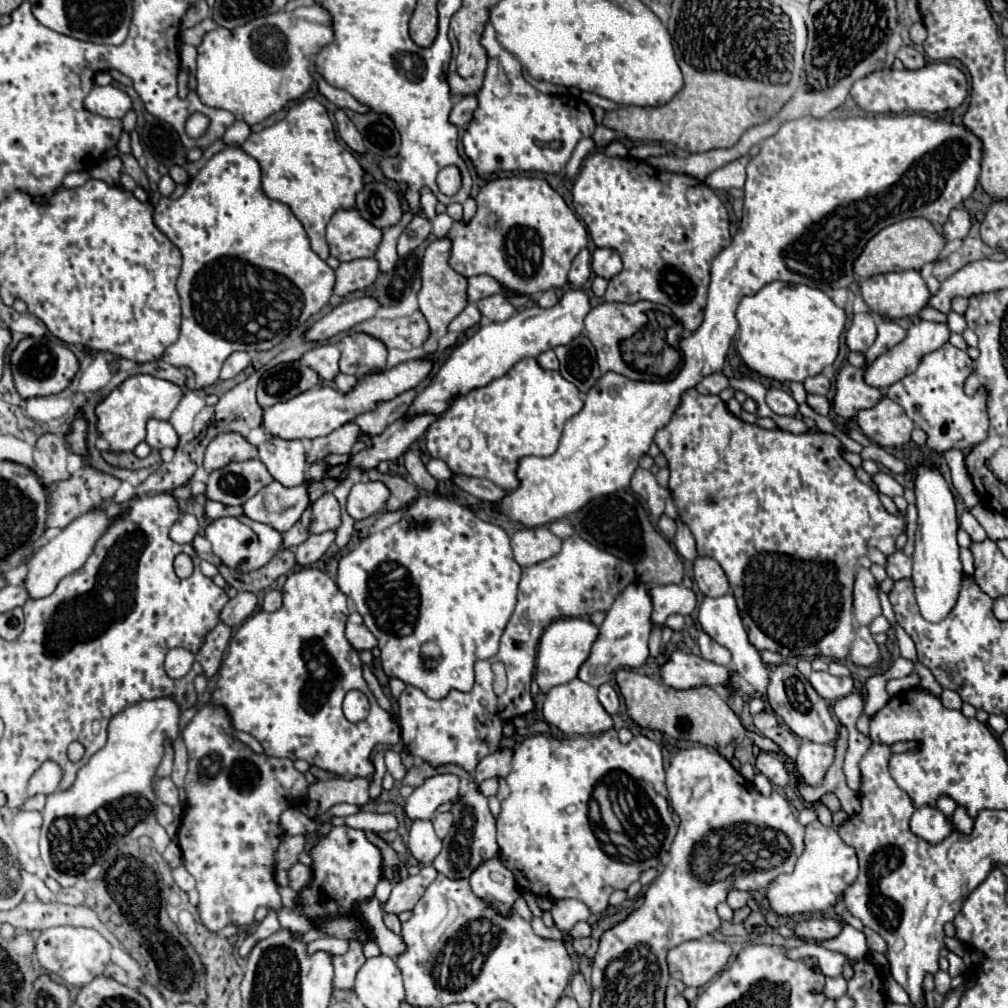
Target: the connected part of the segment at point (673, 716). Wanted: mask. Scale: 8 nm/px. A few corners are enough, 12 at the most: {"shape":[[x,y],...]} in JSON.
{"shape":[[626,668],[616,672],[628,716],[674,740],[728,746],[748,737],[710,686],[674,690]]}

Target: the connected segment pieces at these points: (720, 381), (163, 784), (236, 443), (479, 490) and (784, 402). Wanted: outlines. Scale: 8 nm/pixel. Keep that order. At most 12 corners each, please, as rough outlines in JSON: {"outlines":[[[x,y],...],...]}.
{"outlines":[[[722,372],[708,374],[696,384],[700,394],[720,394],[728,388]],[[160,778],[156,794],[168,806],[180,804],[178,788],[170,778]],[[220,434],[206,448],[214,472],[258,454],[240,434]],[[452,474],[452,482],[482,502],[498,502],[506,490],[484,478]],[[770,388],[766,404],[782,416],[794,416],[798,404],[782,388]]]}

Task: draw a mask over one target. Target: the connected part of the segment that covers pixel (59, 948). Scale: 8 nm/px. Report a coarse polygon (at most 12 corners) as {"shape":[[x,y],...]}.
{"shape":[[90,928],[40,932],[48,974],[86,986],[110,962],[110,942]]}

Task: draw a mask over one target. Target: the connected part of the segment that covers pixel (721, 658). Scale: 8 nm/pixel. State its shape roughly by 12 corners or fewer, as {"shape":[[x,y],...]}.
{"shape":[[706,632],[700,634],[702,658],[728,666],[730,652]]}

